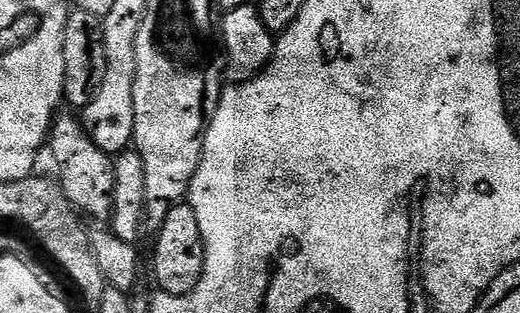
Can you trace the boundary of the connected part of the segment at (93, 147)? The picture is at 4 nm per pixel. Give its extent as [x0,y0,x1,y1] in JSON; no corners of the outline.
[47,115,115,221]

